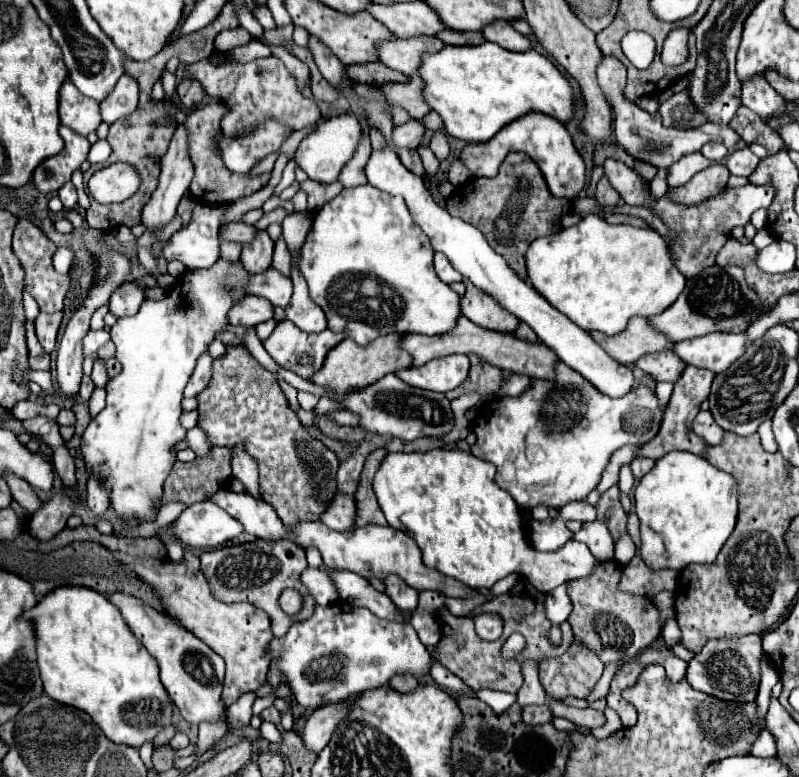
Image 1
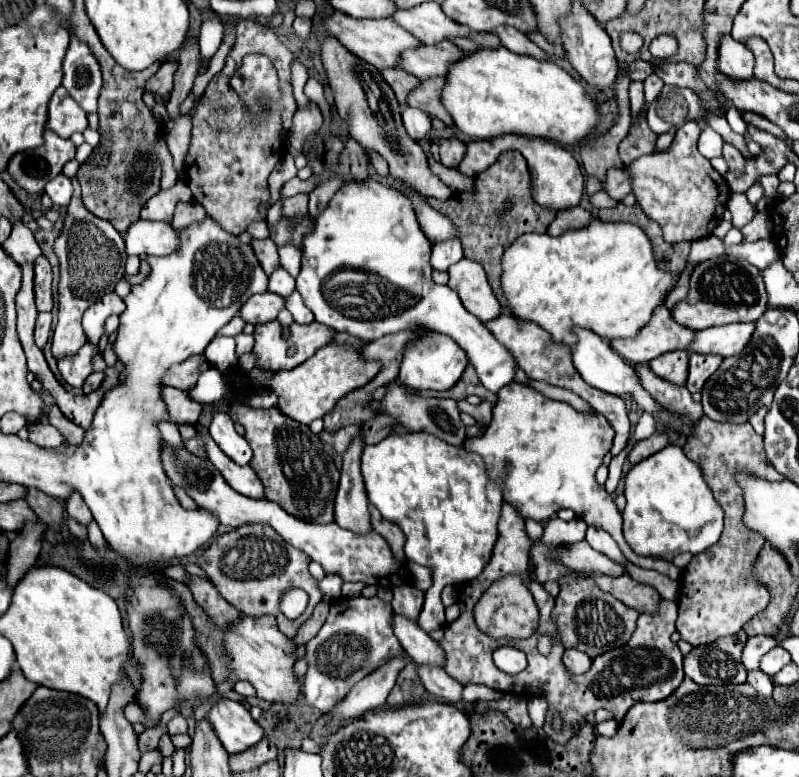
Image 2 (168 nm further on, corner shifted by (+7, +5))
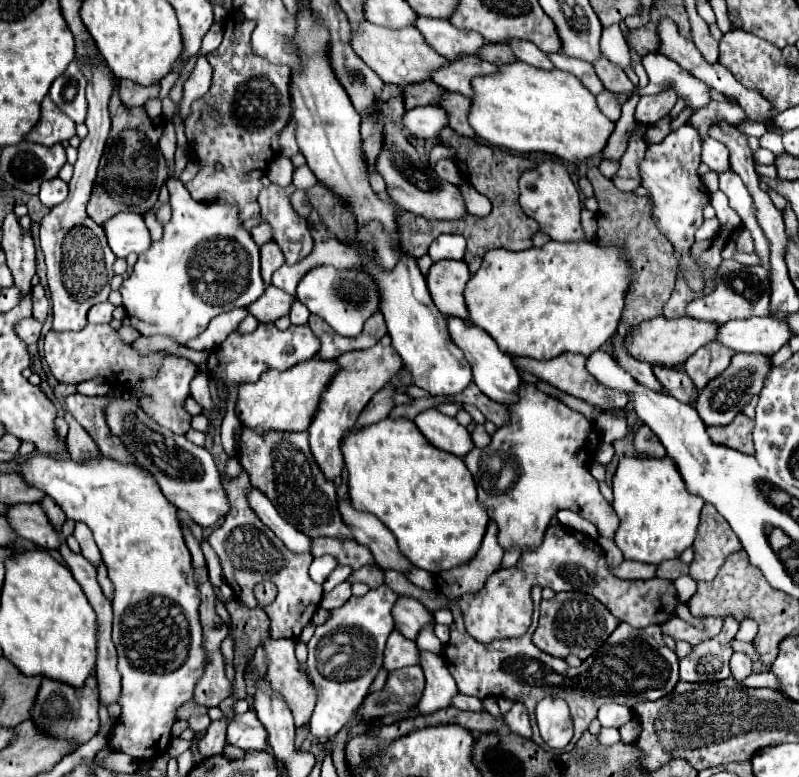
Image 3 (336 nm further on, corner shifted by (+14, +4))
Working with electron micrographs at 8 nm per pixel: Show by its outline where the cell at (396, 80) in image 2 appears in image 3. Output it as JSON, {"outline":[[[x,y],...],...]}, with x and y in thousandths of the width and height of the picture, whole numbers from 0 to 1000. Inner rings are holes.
{"outline":[[[526,106],[526,108],[511,108],[506,111],[506,126],[508,126],[508,142],[516,142],[521,136],[546,136],[551,131],[551,124],[558,116],[548,111],[546,106]]]}

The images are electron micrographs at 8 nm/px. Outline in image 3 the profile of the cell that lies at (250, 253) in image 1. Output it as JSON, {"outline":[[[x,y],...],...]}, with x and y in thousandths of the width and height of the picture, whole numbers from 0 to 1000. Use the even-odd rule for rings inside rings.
{"outline":[[[335,311],[325,319],[325,342],[328,342],[328,358],[330,358],[330,366],[338,368],[338,360],[340,360],[340,353],[355,340],[355,327],[353,322],[348,319],[345,311]]]}

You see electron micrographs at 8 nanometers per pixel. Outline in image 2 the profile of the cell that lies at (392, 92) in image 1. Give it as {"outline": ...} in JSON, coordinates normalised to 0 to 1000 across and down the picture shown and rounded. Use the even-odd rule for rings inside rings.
{"outline":[[[542,99],[542,102],[527,102],[524,112],[519,112],[509,122],[509,138],[522,138],[539,151],[549,151],[554,158],[564,161],[564,151],[559,151],[559,143],[554,140],[549,130],[549,115],[554,112],[554,99]]]}

